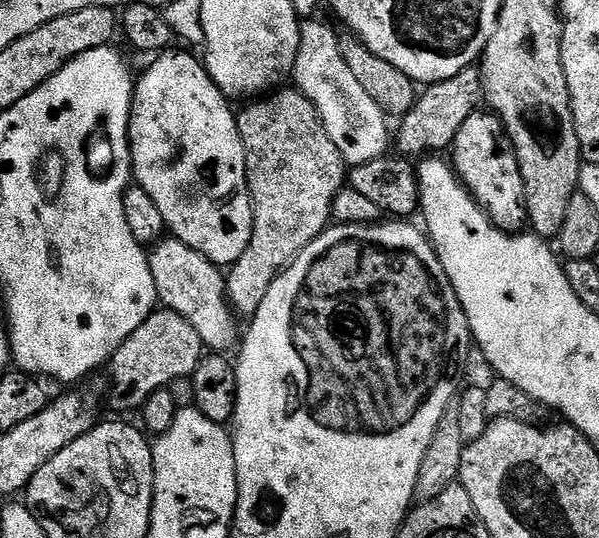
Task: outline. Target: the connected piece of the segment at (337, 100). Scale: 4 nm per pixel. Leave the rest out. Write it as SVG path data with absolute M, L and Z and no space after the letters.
M307 20L300 24L299 34L301 35L301 43L299 44L298 59L295 60L295 67L291 75L292 78L295 77L294 84L299 92L306 95L315 105L329 139L333 139L333 143L337 143L337 151L341 151L348 166L364 165L373 159L384 156L388 152L387 123L389 123L389 117L365 93L364 88L357 83L354 74L347 67L347 63L341 56L340 34L334 33L323 21Z

